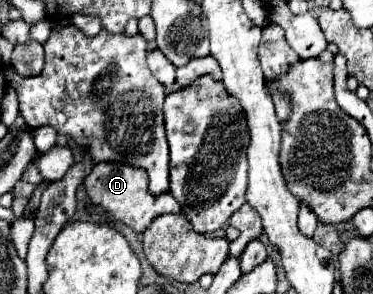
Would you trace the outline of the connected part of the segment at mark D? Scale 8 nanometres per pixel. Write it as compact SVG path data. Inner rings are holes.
M99 163L93 167L93 173L87 177L85 181L85 189L87 195L93 203L101 205L105 211L109 211L115 219L123 221L125 225L133 227L135 231L143 233L147 229L147 225L163 215L163 213L179 213L179 203L171 197L171 193L159 193L159 197L155 197L149 189L147 189L147 173L143 173L143 169L135 169L133 165L111 165L111 163Z

